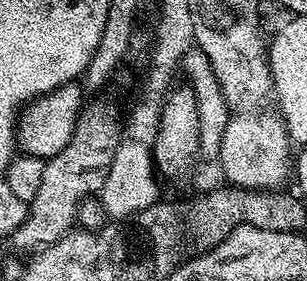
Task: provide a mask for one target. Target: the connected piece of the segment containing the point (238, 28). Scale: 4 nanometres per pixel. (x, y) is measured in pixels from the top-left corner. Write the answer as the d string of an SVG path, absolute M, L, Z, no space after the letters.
M229 16L229 20L201 20L201 28L193 33L196 47L209 60L211 70L221 87L225 105L229 107L229 121L221 139L221 172L228 183L235 188L256 188L258 190L277 190L285 179L291 176L291 141L285 129L280 111L275 110L275 93L273 91L273 75L269 69L269 53L267 40L261 37L262 17L256 20L237 20L237 16Z

